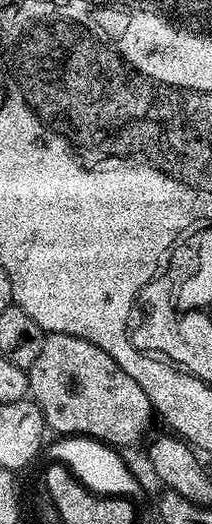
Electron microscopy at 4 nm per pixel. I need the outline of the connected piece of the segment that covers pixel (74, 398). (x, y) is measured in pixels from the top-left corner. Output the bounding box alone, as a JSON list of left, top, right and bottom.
[28,333,155,450]

